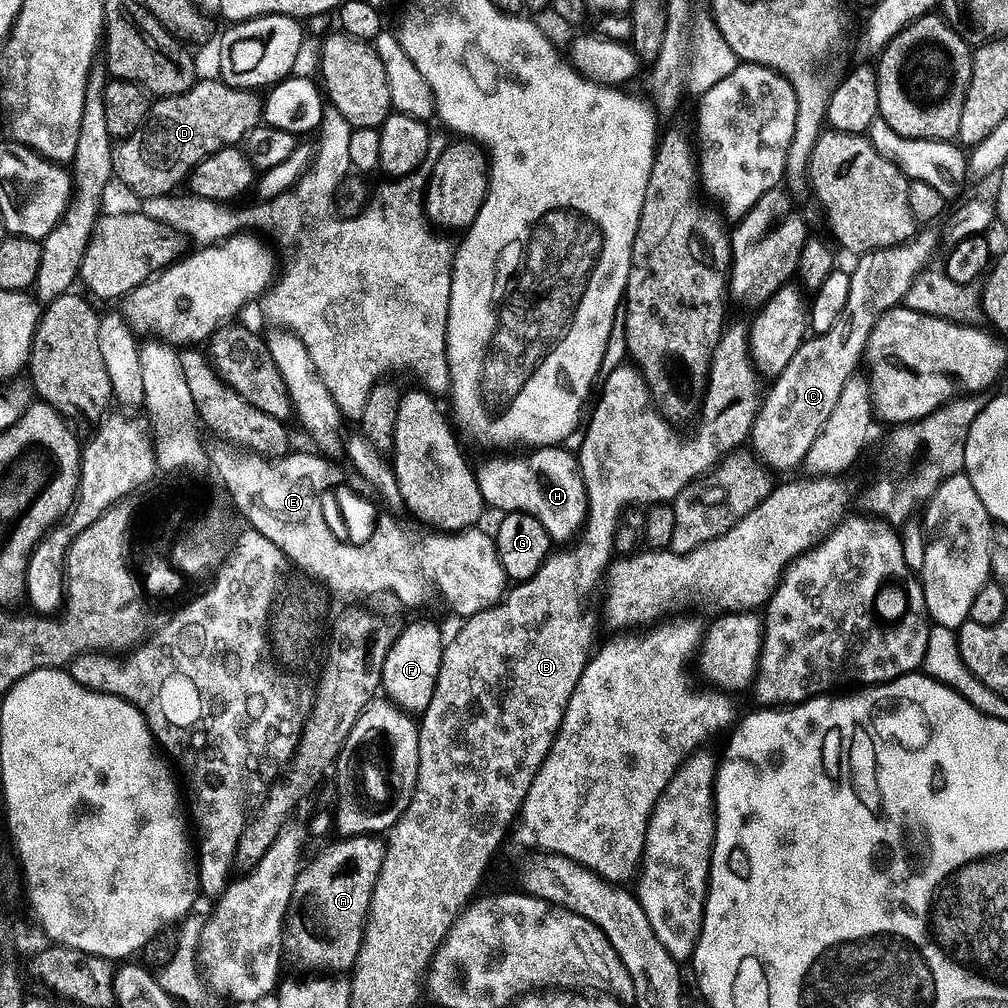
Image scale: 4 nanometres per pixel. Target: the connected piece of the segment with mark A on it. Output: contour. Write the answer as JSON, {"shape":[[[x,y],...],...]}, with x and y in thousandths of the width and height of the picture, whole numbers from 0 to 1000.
{"shape":[[[376,828],[347,829],[334,834],[299,860],[282,922],[283,945],[290,947],[292,955],[312,960],[315,966],[345,966],[352,961],[383,840]]]}

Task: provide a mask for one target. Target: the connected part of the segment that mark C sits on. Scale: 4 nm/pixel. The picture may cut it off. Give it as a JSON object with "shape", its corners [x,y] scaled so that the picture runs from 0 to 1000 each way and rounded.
{"shape":[[[927,226],[916,227],[907,237],[892,245],[885,245],[873,249],[854,253],[850,257],[848,268],[844,269],[843,293],[839,298],[839,307],[836,308],[834,315],[827,321],[827,326],[819,332],[809,332],[801,336],[790,349],[780,367],[775,373],[767,378],[766,387],[759,392],[754,404],[753,414],[746,425],[744,440],[751,455],[766,468],[778,468],[790,463],[794,464],[800,457],[812,431],[823,417],[827,406],[831,403],[831,396],[835,393],[839,379],[845,373],[852,370],[852,363],[856,362],[861,348],[862,335],[869,325],[877,311],[896,303],[903,286],[912,273],[926,261],[925,256],[929,252],[931,244],[934,245],[934,231]]]}

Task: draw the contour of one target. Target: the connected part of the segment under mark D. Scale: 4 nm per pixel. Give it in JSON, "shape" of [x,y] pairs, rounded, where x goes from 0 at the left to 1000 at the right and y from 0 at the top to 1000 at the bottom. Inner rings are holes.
{"shape":[[[199,78],[198,80],[195,80],[193,86],[188,89],[187,92],[183,92],[177,96],[161,97],[157,100],[154,100],[148,108],[146,121],[143,122],[142,126],[135,130],[133,134],[128,135],[124,139],[118,139],[112,144],[111,163],[113,177],[117,181],[119,179],[129,189],[133,190],[137,194],[136,197],[139,197],[140,199],[149,196],[172,193],[178,188],[176,186],[180,182],[182,184],[188,177],[193,165],[206,158],[206,156],[214,153],[216,150],[239,144],[247,132],[259,125],[261,122],[262,99],[260,95],[257,96],[256,94],[258,93],[254,92],[253,90],[247,88],[237,88],[230,83],[227,83],[226,85],[216,79]]]}

